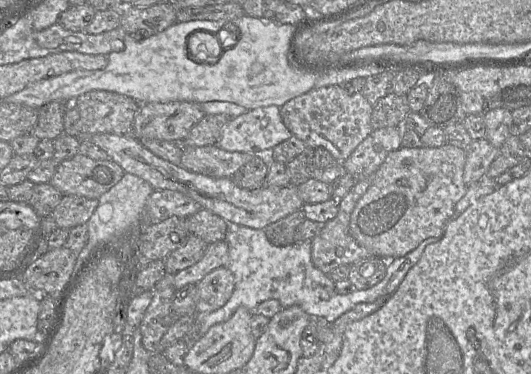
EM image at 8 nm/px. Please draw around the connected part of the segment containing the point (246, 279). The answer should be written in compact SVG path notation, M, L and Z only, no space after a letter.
M230 226L225 237L228 244L227 265L225 267L234 276L233 294L223 307L212 312L196 314L199 333L186 345L185 355L213 325L227 321L240 306L254 311L261 302L276 299L283 308L298 305L311 318L324 317L333 323L359 303L371 303L379 298L389 298L401 284L408 271L419 261L425 248L439 239L438 237L425 239L405 256L387 260L387 269L383 280L373 287L355 290L348 294L339 294L335 289L335 282L314 266L311 257L312 241L296 242L289 246L277 246L269 241L263 229Z

